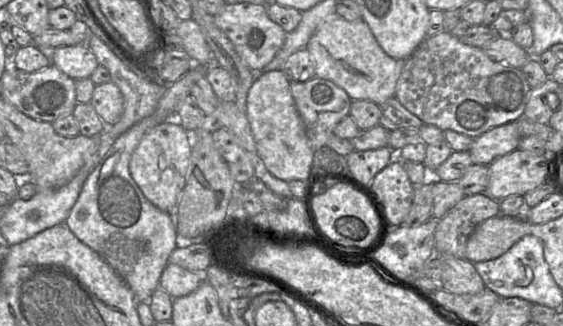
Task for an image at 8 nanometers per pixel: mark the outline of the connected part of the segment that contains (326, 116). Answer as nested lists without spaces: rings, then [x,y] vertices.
[[[316,76],[305,82],[290,81],[290,91],[311,147],[316,151],[326,146],[336,125],[349,115],[352,100],[332,81]]]

